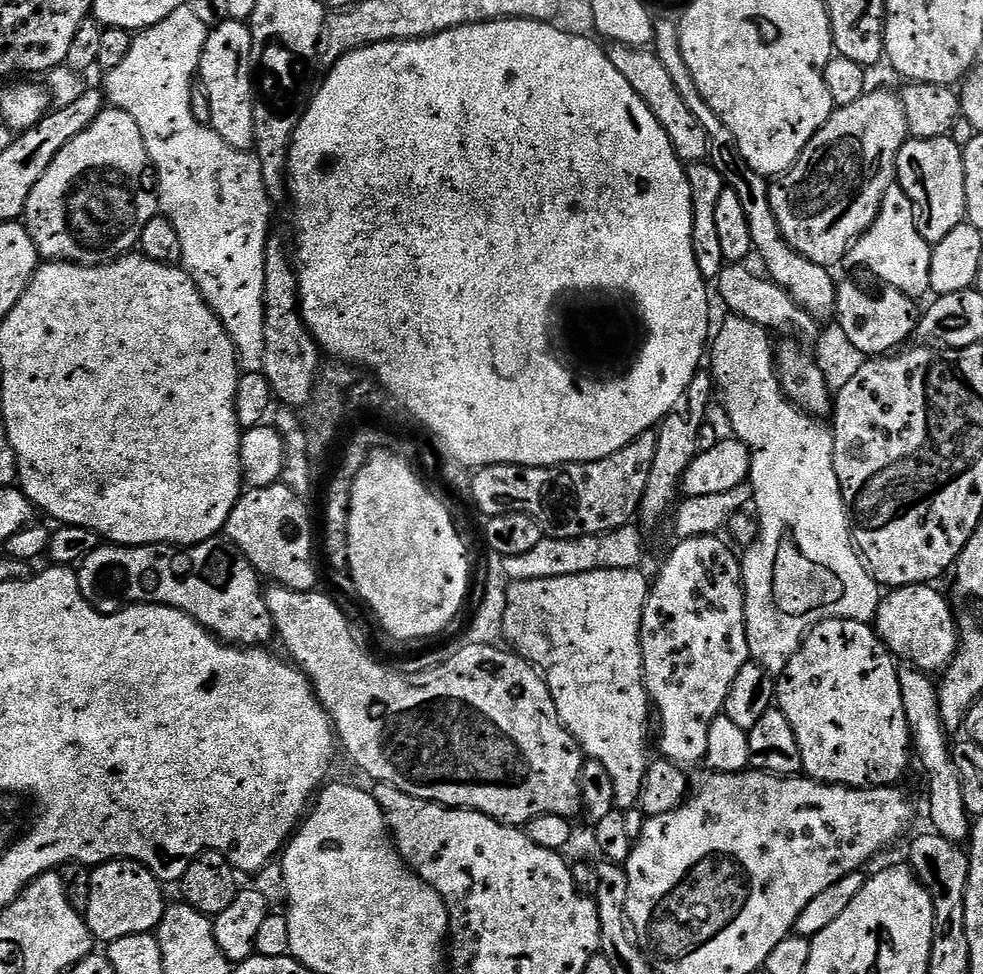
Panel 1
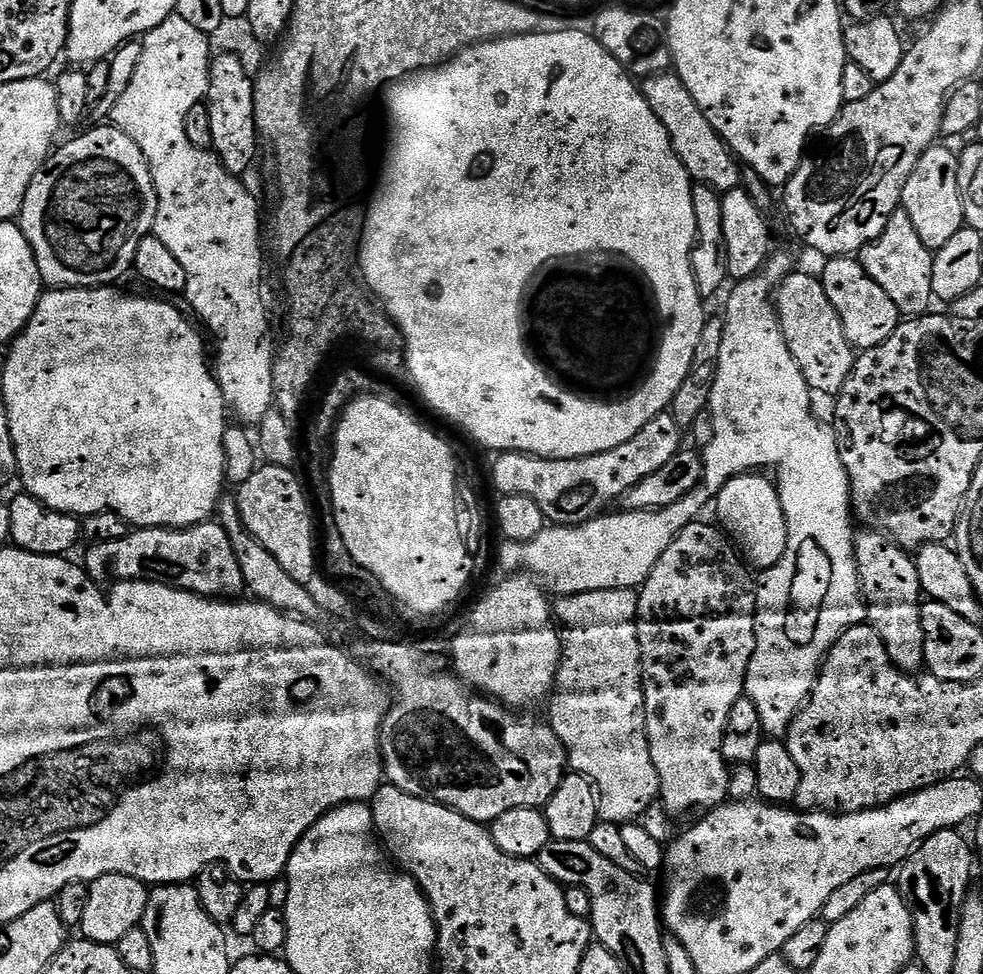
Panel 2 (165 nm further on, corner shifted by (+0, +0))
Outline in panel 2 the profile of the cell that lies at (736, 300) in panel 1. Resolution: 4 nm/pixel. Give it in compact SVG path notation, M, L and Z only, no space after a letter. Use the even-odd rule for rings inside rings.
M794 270L780 283L776 295L776 312L783 337L813 392L839 395L846 378L852 373L856 352L845 336L838 312L826 295L823 281Z

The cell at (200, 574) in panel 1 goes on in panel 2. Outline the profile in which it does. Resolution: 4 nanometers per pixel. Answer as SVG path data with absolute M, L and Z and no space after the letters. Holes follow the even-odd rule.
M215 522L189 528L138 528L129 531L126 538L118 538L118 542L88 544L85 549L84 573L101 586L109 581L153 580L209 598L236 598L245 591L242 566L238 566L234 546L230 546L226 530Z

